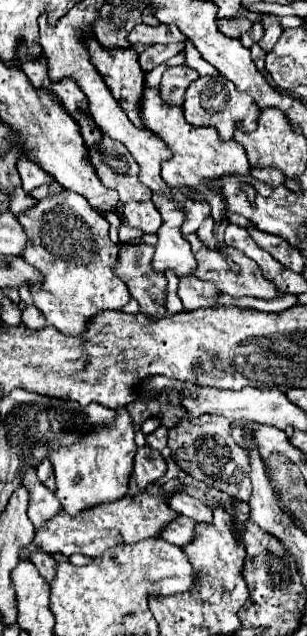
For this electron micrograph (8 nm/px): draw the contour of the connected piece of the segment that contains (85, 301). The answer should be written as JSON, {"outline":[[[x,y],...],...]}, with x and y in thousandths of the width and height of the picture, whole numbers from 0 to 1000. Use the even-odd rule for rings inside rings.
{"outline":[[[205,299],[199,305],[127,314],[107,327],[68,333],[55,346],[62,352],[75,352],[75,365],[88,365],[88,384],[68,406],[107,421],[121,421],[140,434],[134,447],[94,447],[101,469],[134,487],[134,494],[160,503],[160,509],[173,509],[186,519],[212,525],[270,525],[303,494],[342,487],[388,487],[427,472],[414,450],[362,428],[381,412],[388,387],[355,377],[355,349],[329,336],[303,333],[270,308],[231,299]]]}

